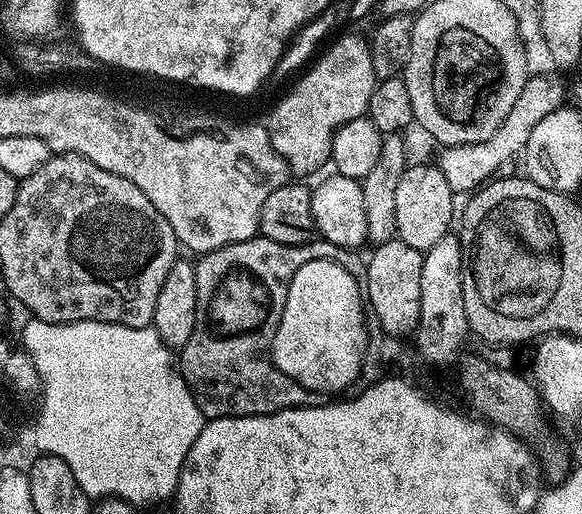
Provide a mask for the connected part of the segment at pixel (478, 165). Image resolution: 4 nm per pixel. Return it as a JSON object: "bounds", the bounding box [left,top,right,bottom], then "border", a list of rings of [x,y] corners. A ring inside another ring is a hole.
{"bounds":[435,70,566,193],"border":[[[548,70],[541,71],[538,75],[537,72],[530,74],[523,85],[523,93],[519,93],[519,101],[511,105],[511,113],[507,113],[503,125],[499,125],[499,129],[495,129],[495,133],[491,133],[487,141],[440,148],[441,156],[435,159],[435,166],[443,173],[443,177],[447,177],[447,185],[451,185],[455,193],[472,193],[484,187],[516,151],[517,154],[524,152],[527,137],[531,137],[531,129],[535,129],[535,125],[539,125],[539,121],[543,121],[547,113],[555,113],[555,109],[566,102],[564,81],[557,76],[560,74],[556,70]]]}

